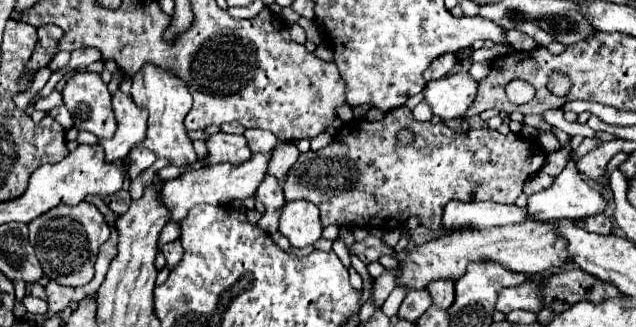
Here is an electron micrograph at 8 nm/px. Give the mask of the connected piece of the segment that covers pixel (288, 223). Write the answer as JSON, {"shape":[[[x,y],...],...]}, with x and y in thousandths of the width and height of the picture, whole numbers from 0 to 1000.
{"shape":[[[459,612],[450,618],[440,642],[440,709],[456,734],[462,758],[491,752],[503,734],[503,642],[491,618]]]}

